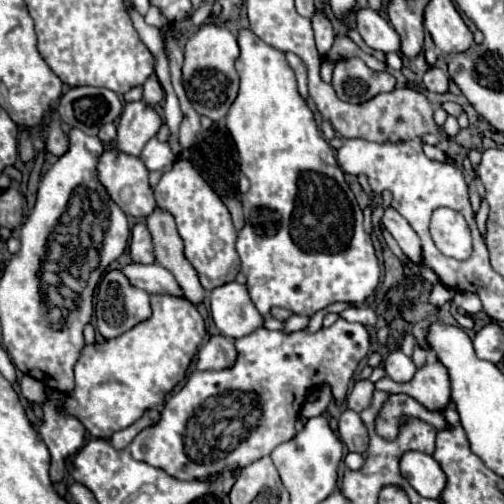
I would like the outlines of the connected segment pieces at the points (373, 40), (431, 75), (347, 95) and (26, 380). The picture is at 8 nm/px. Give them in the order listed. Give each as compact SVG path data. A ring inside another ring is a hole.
M363 7L355 11L355 27L363 41L377 51L389 53L389 51L399 51L399 35L397 31L373 9Z
M429 67L429 71L423 75L423 83L425 83L425 87L427 87L429 91L445 93L445 91L447 91L447 83L449 83L449 79L447 79L447 75L445 75L441 69L437 69L437 67Z
M353 57L335 63L331 85L341 101L351 101L359 105L373 99L379 93L393 91L395 77L389 73L373 71L361 59Z
M25 375L21 379L21 393L23 397L29 401L29 403L35 403L35 405L41 405L45 401L49 401L49 393L45 389L45 385L29 375Z

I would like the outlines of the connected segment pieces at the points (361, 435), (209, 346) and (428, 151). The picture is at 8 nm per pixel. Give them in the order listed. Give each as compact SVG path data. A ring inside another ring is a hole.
M345 411L339 417L339 433L341 433L341 441L347 445L349 451L355 451L355 453L365 453L367 451L369 433L367 433L367 427L361 421L359 413Z
M213 335L197 355L197 369L227 369L237 359L235 345L225 335Z
M423 143L423 151L429 158L433 158L434 160L443 163L455 163L455 159L453 159L451 155L447 155L445 151L442 151L435 146Z

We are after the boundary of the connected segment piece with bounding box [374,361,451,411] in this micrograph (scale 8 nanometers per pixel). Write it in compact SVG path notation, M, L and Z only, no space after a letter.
M435 361L425 365L415 373L415 377L407 383L396 383L385 377L375 384L375 390L390 393L405 393L421 403L429 411L445 411L449 407L449 375L445 367Z

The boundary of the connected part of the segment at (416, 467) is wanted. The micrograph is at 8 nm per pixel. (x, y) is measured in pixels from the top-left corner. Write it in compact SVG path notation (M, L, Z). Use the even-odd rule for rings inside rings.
M405 451L399 463L401 475L421 497L439 499L441 489L445 489L445 473L441 473L441 467L431 455L421 451Z

